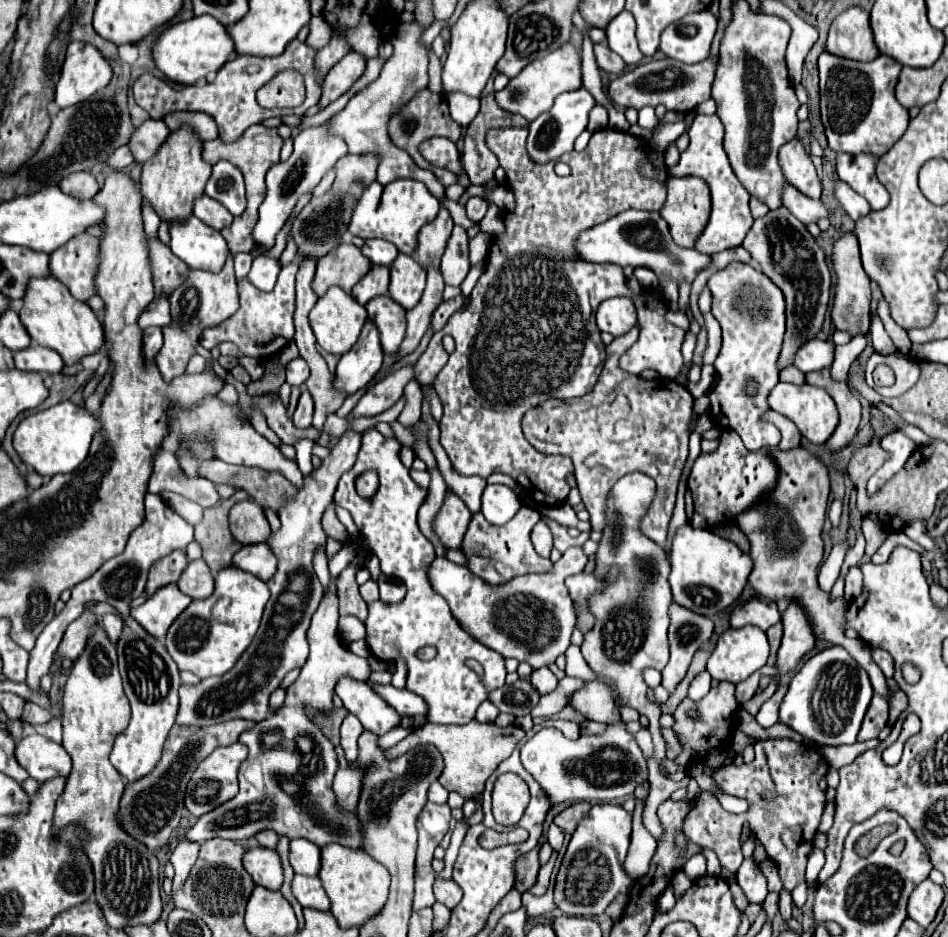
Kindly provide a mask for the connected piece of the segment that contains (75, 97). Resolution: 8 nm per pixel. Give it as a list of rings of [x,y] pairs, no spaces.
[[[71,41],[67,45],[61,77],[55,85],[55,103],[61,109],[81,103],[107,87],[111,77],[113,69],[97,47],[83,41]]]

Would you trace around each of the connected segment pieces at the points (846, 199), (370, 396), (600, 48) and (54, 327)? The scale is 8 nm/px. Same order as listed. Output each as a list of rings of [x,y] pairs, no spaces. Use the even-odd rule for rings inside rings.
[[[837,181],[837,185],[835,185],[835,197],[843,205],[843,209],[849,213],[849,217],[853,221],[859,221],[861,217],[865,217],[865,215],[871,213],[869,203],[861,195],[857,195],[855,191],[851,191],[851,187],[847,187],[841,181]]]
[[[405,365],[393,373],[387,373],[381,381],[377,381],[375,385],[371,385],[367,389],[367,393],[359,399],[357,407],[353,409],[353,413],[347,419],[361,417],[361,415],[373,417],[373,415],[387,411],[389,407],[393,407],[401,399],[403,387],[413,379],[415,379],[413,365]]]
[[[595,45],[595,57],[597,57],[597,65],[599,69],[607,71],[607,73],[623,73],[623,69],[627,67],[623,63],[623,59],[619,59],[607,45]]]
[[[55,277],[47,279],[31,279],[27,287],[27,295],[23,297],[23,309],[19,311],[21,323],[27,327],[33,343],[57,351],[65,365],[77,365],[83,357],[97,353],[103,343],[103,325],[97,315],[91,311],[87,303],[79,303],[63,283]]]

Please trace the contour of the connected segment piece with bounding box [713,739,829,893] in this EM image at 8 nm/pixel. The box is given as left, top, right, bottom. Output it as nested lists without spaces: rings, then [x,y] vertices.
[[[767,739],[755,745],[753,763],[727,765],[713,773],[715,783],[725,793],[747,799],[749,811],[745,819],[751,821],[755,837],[765,845],[787,893],[805,881],[807,857],[813,851],[813,837],[825,809],[825,791],[819,787],[819,781],[825,777],[827,769],[829,763],[815,747],[791,739]]]

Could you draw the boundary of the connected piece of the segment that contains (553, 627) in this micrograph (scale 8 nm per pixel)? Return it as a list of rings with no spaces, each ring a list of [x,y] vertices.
[[[577,545],[567,549],[563,557],[553,563],[551,571],[521,575],[493,587],[473,575],[467,567],[437,557],[431,563],[429,579],[435,591],[447,599],[451,615],[475,641],[497,651],[505,659],[513,657],[519,663],[525,661],[533,669],[539,669],[555,663],[557,655],[563,655],[571,643],[569,639],[575,627],[575,611],[563,581],[567,575],[583,571],[585,565],[587,555],[583,553],[583,547]]]

